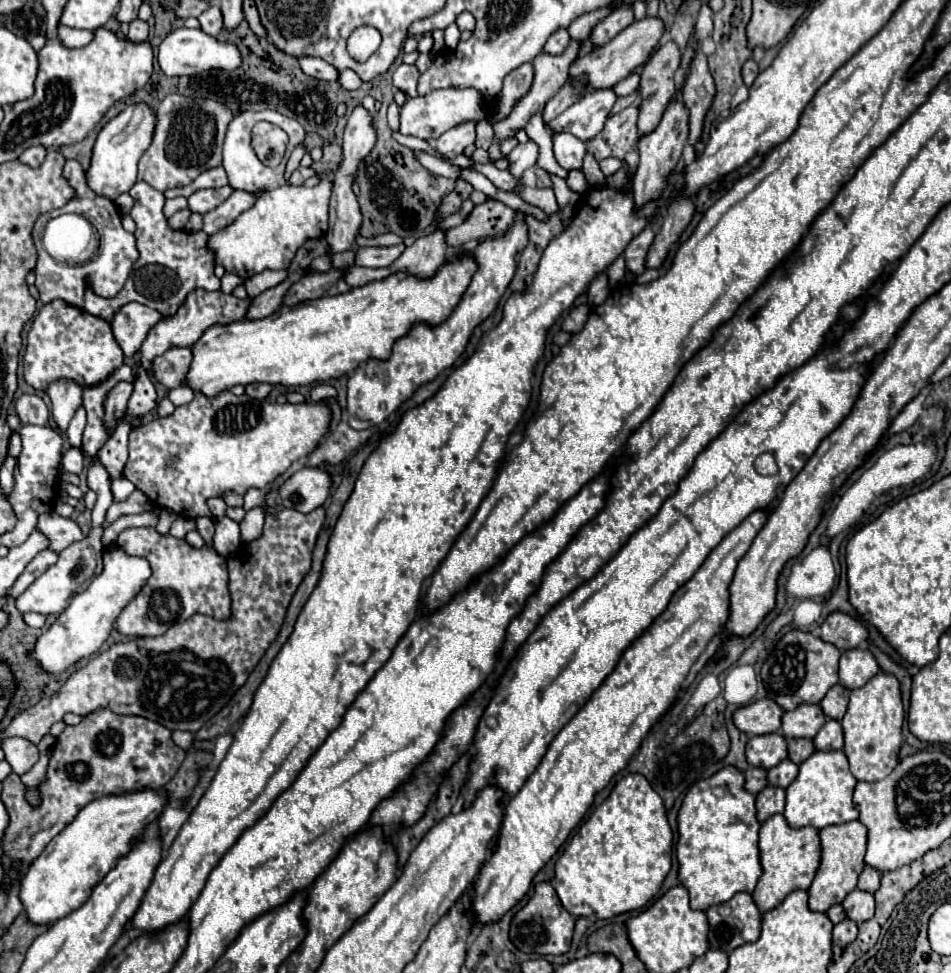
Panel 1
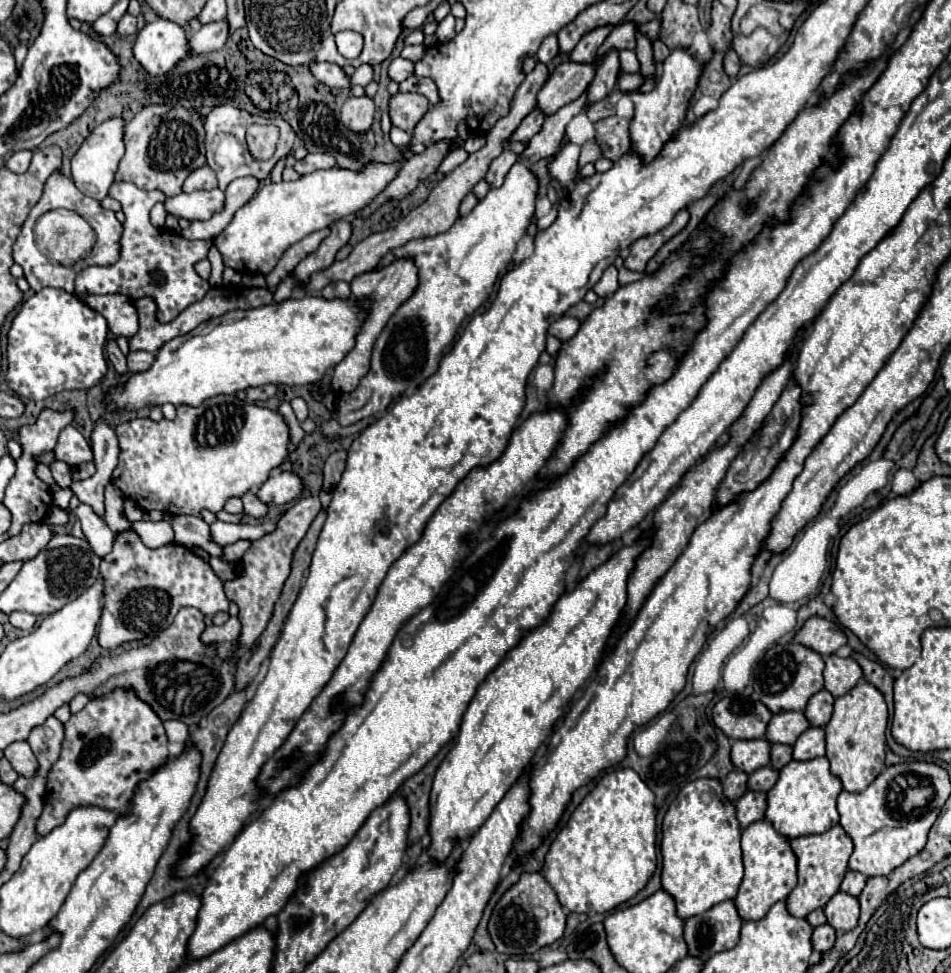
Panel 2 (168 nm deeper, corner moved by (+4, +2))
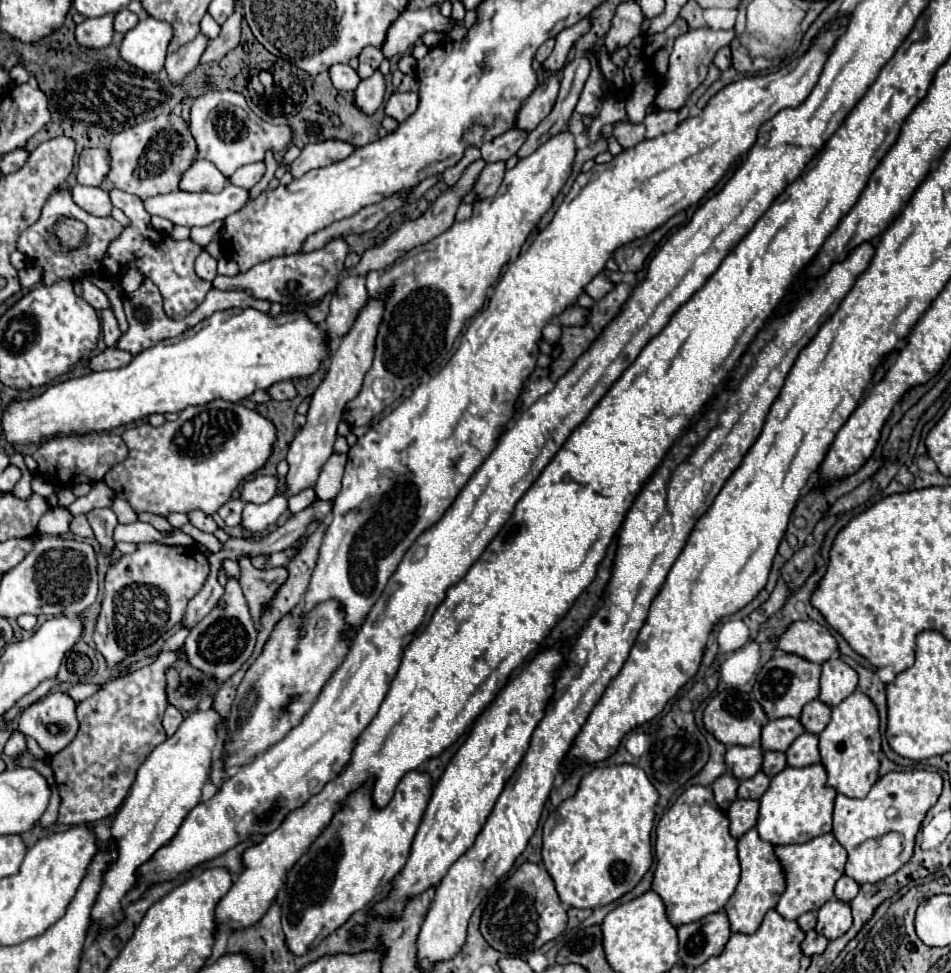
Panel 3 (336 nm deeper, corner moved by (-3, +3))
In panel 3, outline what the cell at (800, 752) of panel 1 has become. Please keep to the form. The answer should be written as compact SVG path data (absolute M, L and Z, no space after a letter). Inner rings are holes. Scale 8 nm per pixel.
M766 752L762 770L772 778L786 768L786 754L784 752Z

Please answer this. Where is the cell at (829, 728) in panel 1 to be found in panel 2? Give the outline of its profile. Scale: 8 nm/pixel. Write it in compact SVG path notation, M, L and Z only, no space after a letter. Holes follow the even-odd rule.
M809 727L793 745L795 761L809 761L825 755L825 731L821 727Z

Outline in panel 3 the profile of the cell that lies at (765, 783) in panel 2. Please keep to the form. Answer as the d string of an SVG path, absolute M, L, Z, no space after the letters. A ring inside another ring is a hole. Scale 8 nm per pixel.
M758 772L756 776L740 782L738 788L738 798L752 798L752 800L760 800L760 796L768 790L770 778L764 776L764 772Z

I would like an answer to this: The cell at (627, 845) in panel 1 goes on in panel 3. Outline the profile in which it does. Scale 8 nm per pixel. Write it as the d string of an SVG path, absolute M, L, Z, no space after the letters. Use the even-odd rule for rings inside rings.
M632 764L598 766L582 778L576 796L548 816L542 860L566 906L608 906L642 880L652 866L656 802L658 792L642 768Z

